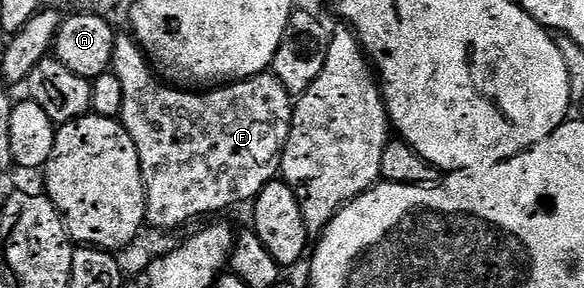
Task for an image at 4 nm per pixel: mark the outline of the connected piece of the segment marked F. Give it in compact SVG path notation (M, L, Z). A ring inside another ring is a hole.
M128 33L116 36L110 71L122 84L122 109L118 118L138 149L144 196L148 202L146 223L149 228L176 231L203 215L216 215L235 203L255 200L264 186L280 175L280 158L290 137L294 99L276 75L254 75L203 93L173 87L161 80L140 44ZM164 191L192 191L192 196L189 199L171 199L164 195Z

